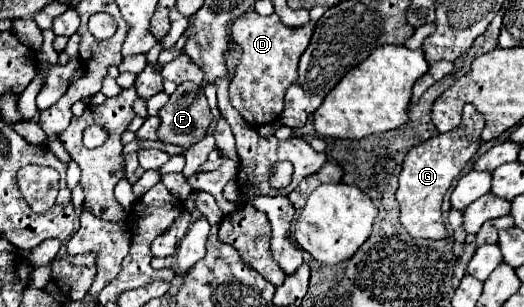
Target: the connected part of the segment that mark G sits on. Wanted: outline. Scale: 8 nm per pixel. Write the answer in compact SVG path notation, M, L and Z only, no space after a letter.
M466 104L462 110L462 124L458 128L444 134L436 134L426 142L414 146L406 154L402 172L398 176L400 186L396 190L396 198L400 202L400 224L410 236L430 240L442 240L448 236L446 226L442 222L442 198L448 192L452 180L458 178L462 168L468 164L468 160L472 160L472 156L480 148L482 130L482 114L472 104Z

